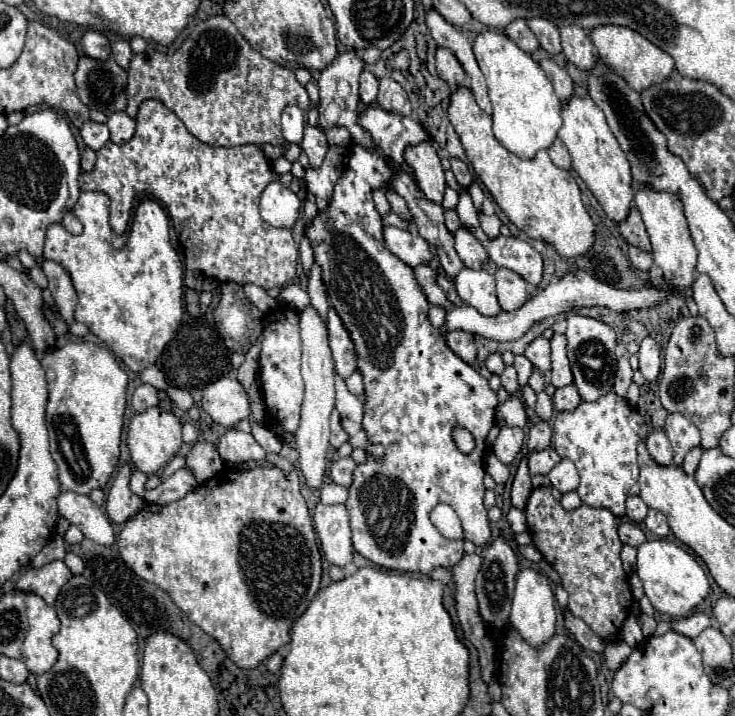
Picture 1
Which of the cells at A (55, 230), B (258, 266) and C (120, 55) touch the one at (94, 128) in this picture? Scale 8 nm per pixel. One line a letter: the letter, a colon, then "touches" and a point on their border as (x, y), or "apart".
A: apart
B: touches (102, 145)
C: apart

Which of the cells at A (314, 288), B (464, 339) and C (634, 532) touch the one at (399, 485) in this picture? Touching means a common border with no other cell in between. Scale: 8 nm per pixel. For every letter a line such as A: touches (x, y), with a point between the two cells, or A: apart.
A: touches (322, 282)
B: touches (455, 353)
C: apart

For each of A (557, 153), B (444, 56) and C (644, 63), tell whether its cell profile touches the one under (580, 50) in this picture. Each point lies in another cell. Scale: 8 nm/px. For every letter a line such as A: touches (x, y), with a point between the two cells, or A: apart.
A: apart
B: apart
C: touches (592, 42)

